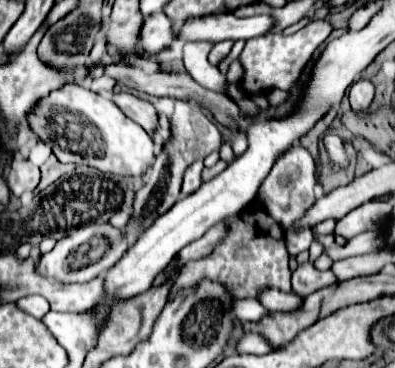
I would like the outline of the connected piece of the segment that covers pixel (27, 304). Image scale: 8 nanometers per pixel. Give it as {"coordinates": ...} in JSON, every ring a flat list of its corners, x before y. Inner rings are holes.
{"coordinates":[[26,296,26,298,20,298,18,306,20,306,24,312,28,312,30,316,38,318,38,320,44,318,44,314,50,310,48,302,46,302,42,296]]}

